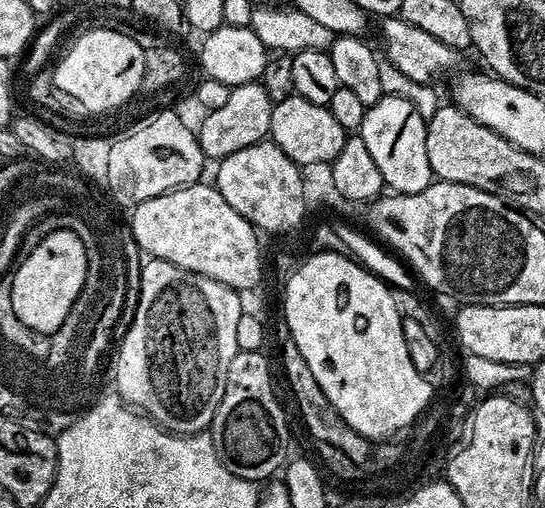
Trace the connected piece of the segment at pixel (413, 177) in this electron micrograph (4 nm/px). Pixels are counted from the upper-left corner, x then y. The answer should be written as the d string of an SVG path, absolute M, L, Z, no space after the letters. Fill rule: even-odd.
M386 94L366 109L358 135L362 142L366 142L366 150L370 150L378 170L382 170L385 185L393 193L401 196L418 194L432 184L434 177L430 170L430 158L426 158L427 129L422 114L418 114L406 98Z

